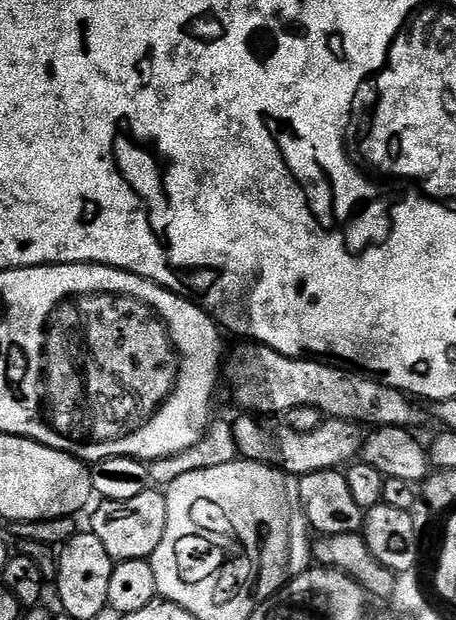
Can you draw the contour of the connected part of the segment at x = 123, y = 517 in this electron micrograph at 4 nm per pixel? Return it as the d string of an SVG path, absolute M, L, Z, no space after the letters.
M150 487L146 491L142 491L142 495L134 495L134 499L101 500L99 504L100 506L96 510L94 510L95 508L91 510L93 513L90 532L101 541L102 547L106 547L113 562L147 561L154 551L158 551L158 547L162 543L162 535L166 535L166 499L159 488Z

